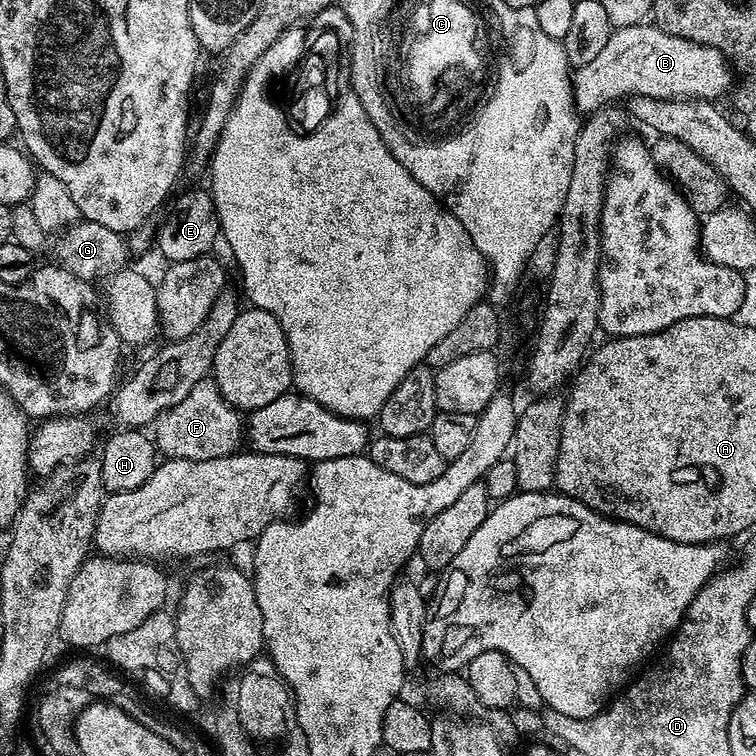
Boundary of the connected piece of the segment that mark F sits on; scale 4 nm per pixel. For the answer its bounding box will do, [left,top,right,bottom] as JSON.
[154,378,245,460]

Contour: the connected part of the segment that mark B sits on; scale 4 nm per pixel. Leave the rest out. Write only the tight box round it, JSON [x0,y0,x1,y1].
[571,22,733,114]

